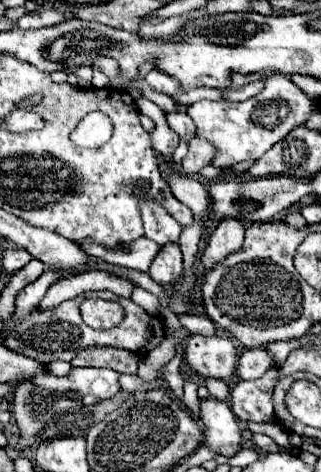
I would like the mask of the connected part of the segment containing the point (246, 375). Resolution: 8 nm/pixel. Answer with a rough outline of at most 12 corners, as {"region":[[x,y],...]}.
{"region":[[247,349],[237,363],[239,379],[259,379],[275,367],[265,349]]}

